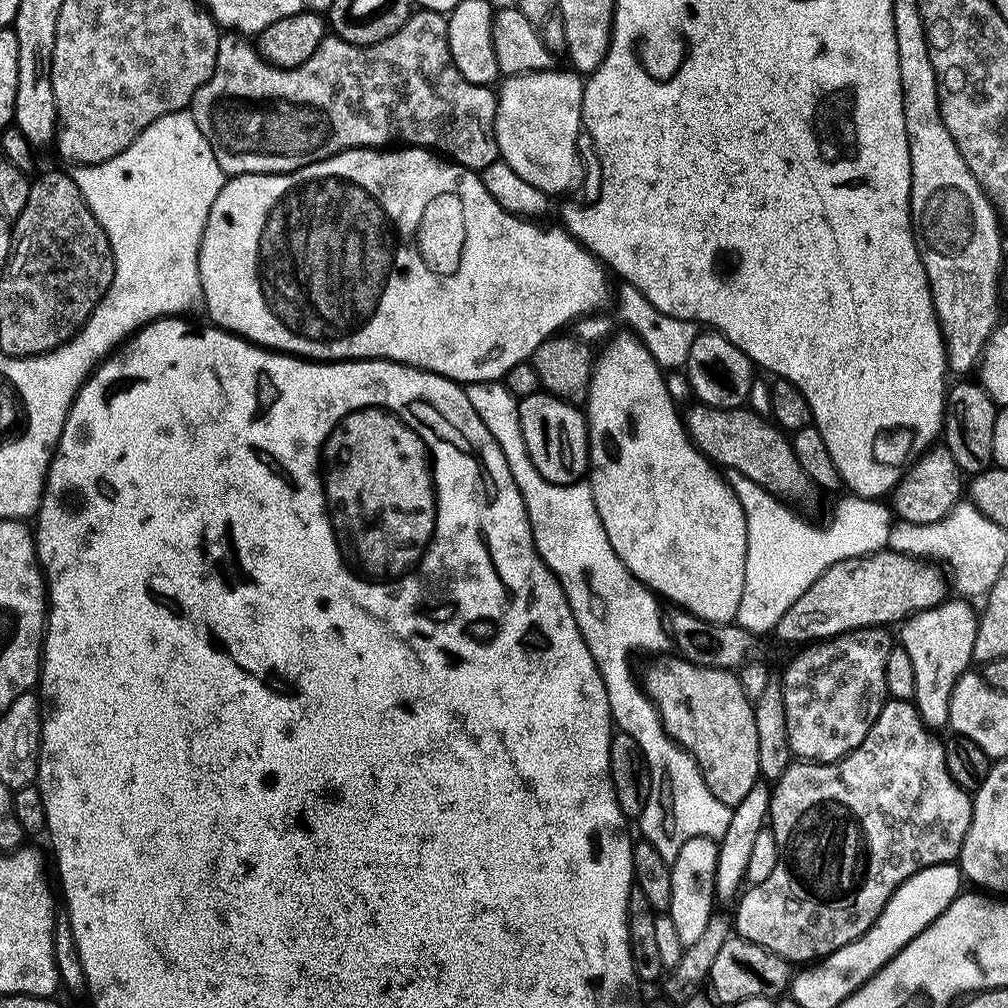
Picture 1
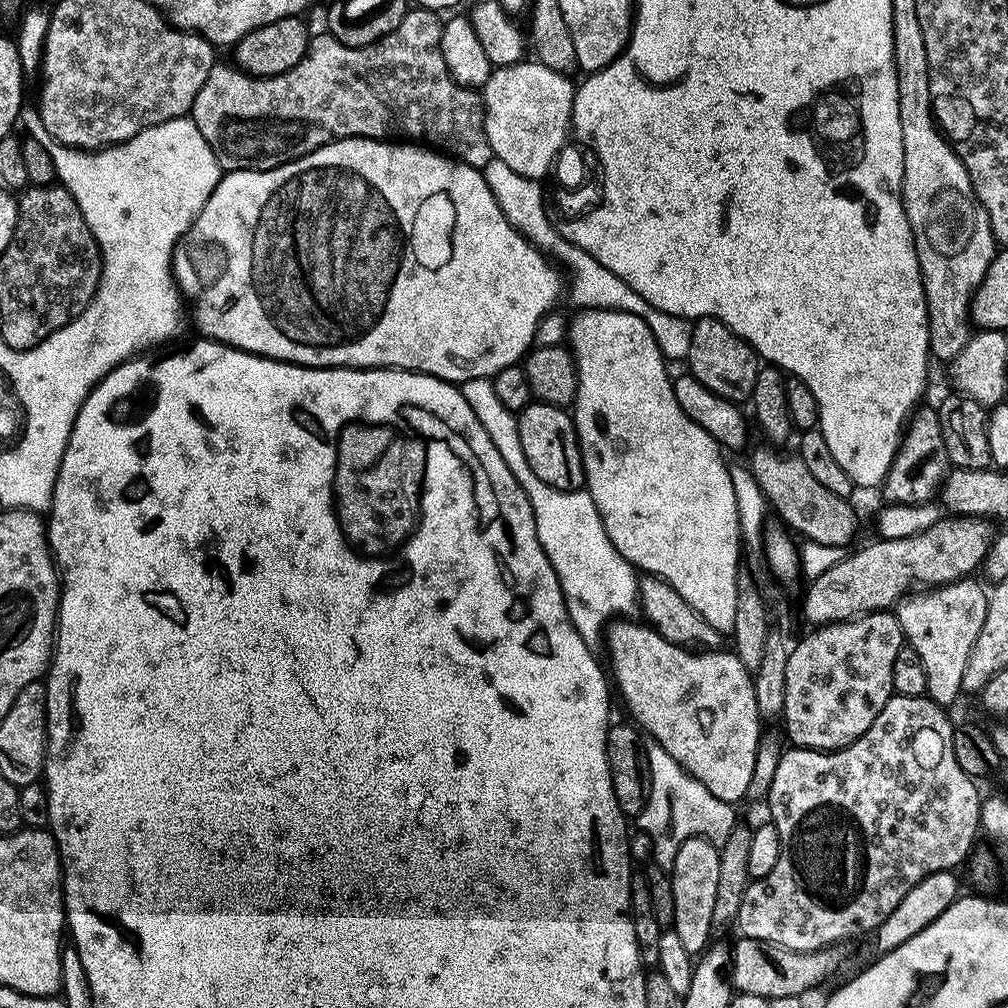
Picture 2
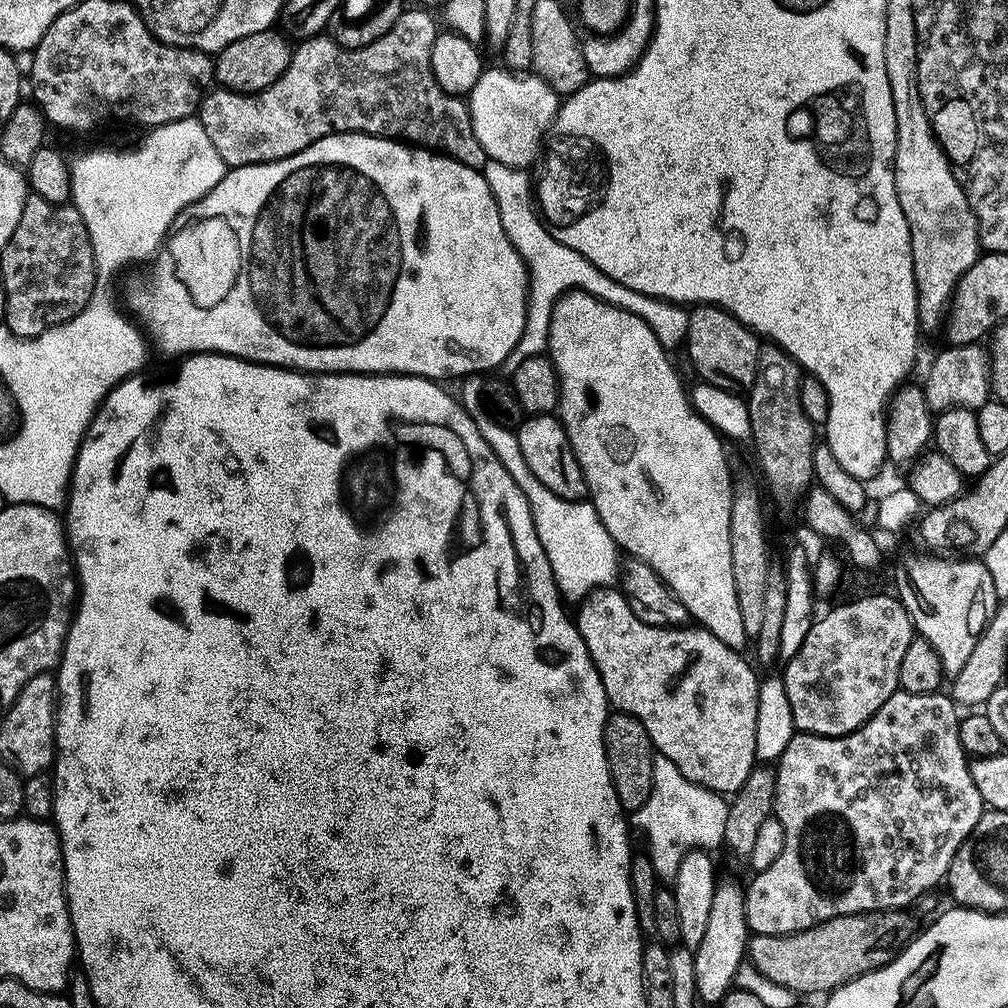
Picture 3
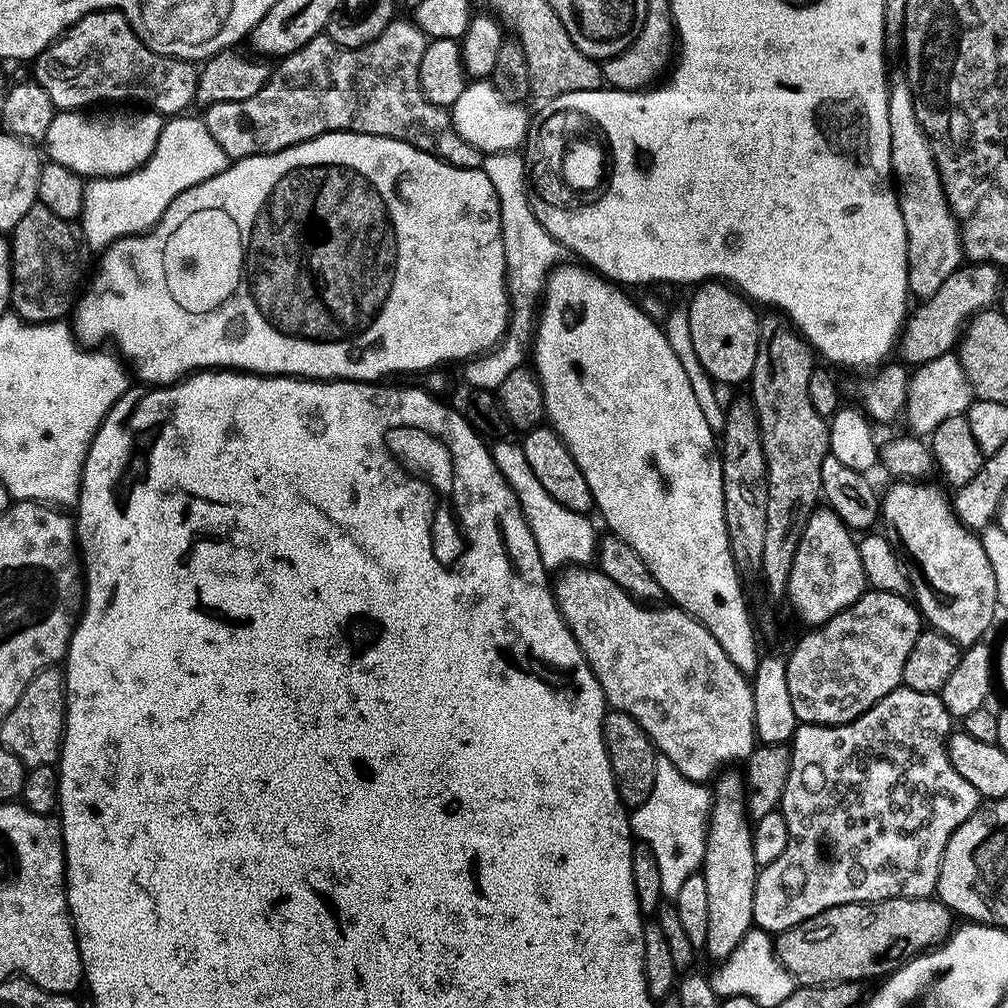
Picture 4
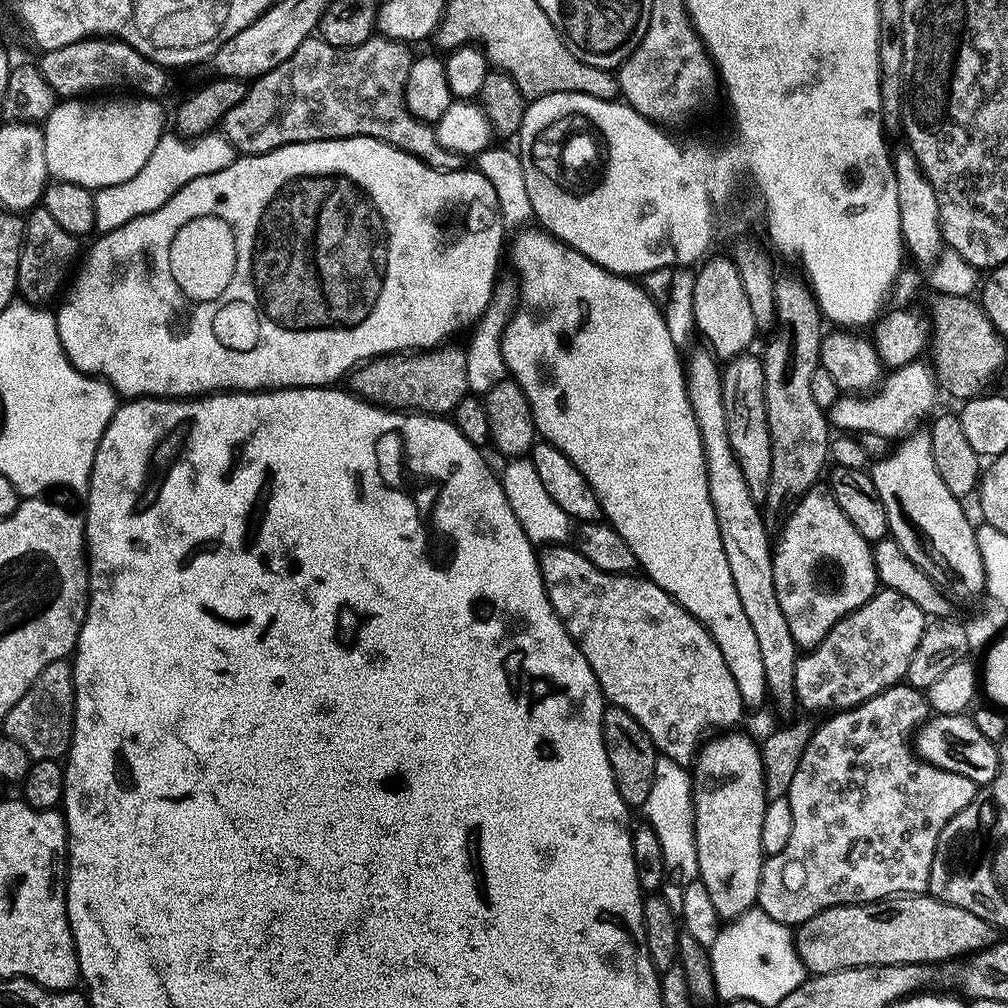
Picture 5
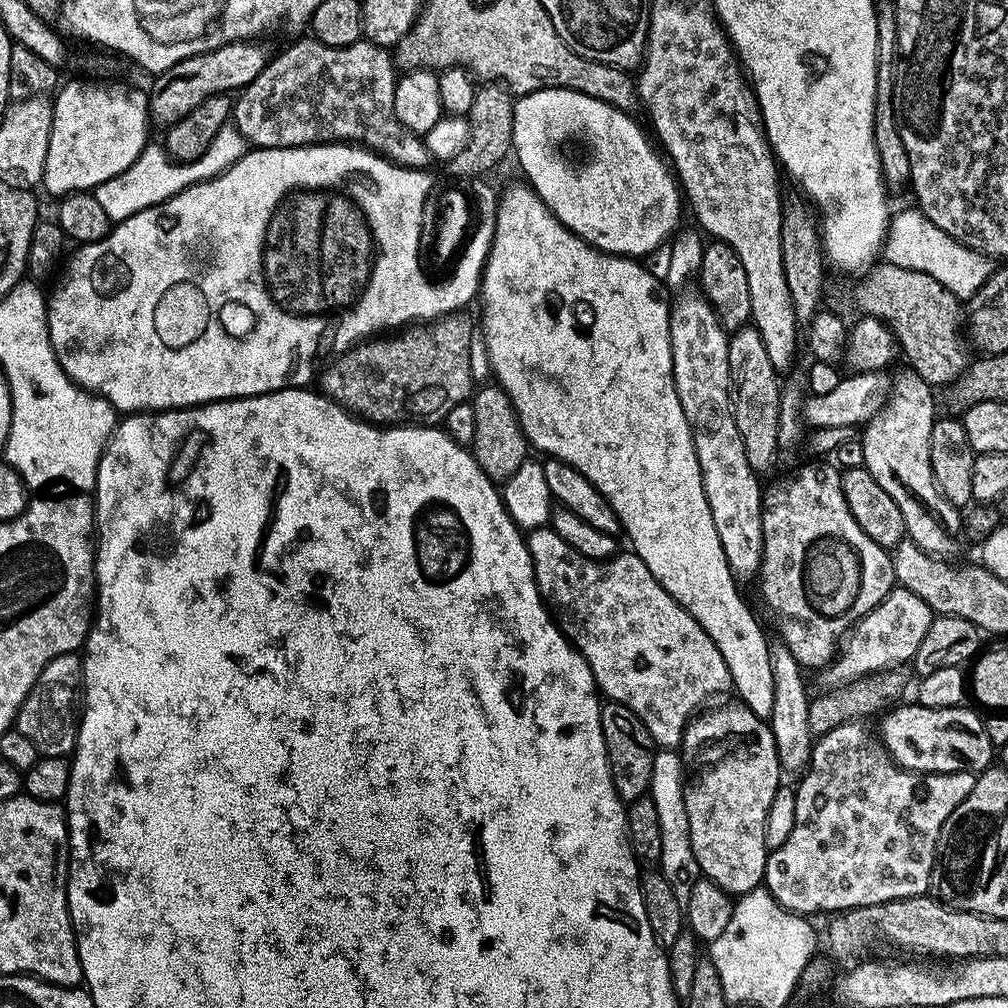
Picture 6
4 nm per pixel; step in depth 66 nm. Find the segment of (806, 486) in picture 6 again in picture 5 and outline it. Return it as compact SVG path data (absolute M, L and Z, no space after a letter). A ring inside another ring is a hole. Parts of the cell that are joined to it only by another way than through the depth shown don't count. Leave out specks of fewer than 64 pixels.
M831 487L811 488L791 509L788 518L784 533L774 544L774 586L778 590L782 614L786 614L786 622L790 622L790 634L794 634L797 649L811 650L827 638L837 622L844 620L851 612L857 612L866 598L876 595L876 557L873 545L863 540L858 530L854 530L850 518L842 514L842 506L838 506ZM824 564L844 568L841 588L823 592L816 585ZM860 571L864 571L865 576Z

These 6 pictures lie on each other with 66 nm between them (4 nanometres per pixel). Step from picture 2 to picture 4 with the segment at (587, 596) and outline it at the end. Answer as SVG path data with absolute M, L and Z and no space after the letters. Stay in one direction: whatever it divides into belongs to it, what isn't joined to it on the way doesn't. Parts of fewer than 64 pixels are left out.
M519 443L495 445L492 457L496 459L498 470L502 470L506 482L512 487L522 506L545 568L567 570L591 565L598 556L598 536L596 540L596 528L591 524L591 519L574 510L566 510L562 502L554 502L554 498L550 498L550 493L544 489L542 482L538 482L530 462L526 462L526 454Z

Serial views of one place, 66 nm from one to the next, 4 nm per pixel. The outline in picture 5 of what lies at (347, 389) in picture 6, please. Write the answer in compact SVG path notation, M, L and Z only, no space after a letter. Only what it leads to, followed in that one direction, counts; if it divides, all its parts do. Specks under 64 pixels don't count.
M441 346L426 352L415 354L401 354L398 356L379 356L376 360L369 360L351 373L351 391L369 404L379 404L381 408L389 410L407 410L412 414L427 414L429 416L447 417L455 413L456 408L470 394L467 382L467 351L461 348Z

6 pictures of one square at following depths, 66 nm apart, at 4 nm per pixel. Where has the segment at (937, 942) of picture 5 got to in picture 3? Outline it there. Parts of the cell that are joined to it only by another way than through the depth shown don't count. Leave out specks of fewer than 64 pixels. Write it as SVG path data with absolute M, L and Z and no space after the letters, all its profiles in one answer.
M903 911L867 912L864 916L843 916L805 932L792 936L757 936L748 942L747 959L751 967L761 972L770 982L796 993L797 997L816 996L819 992L831 994L837 988L844 988L850 982L862 978L879 968L885 968L891 960L913 939L912 924L903 916Z

